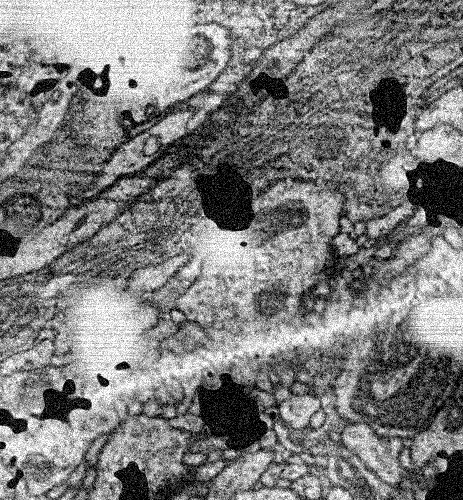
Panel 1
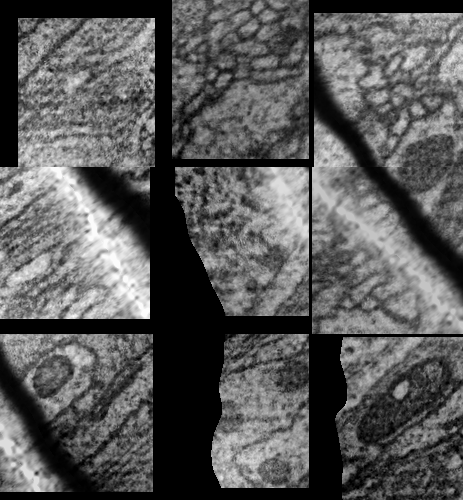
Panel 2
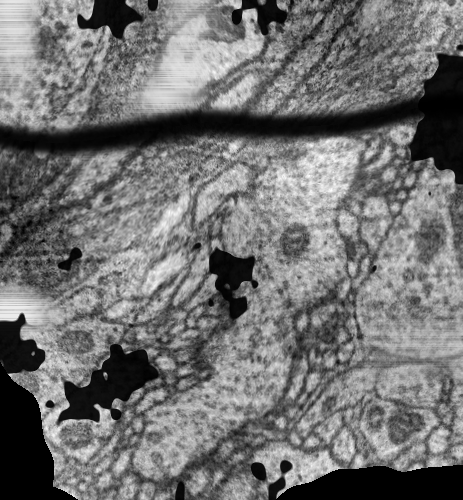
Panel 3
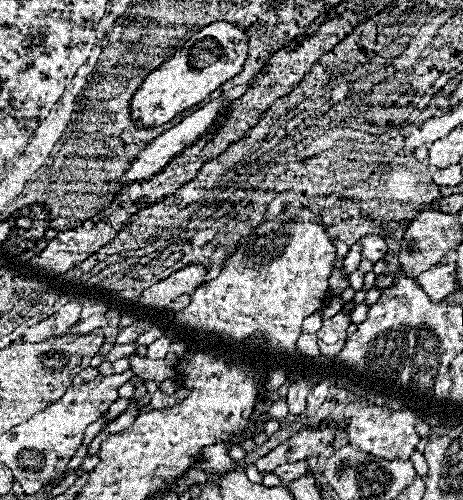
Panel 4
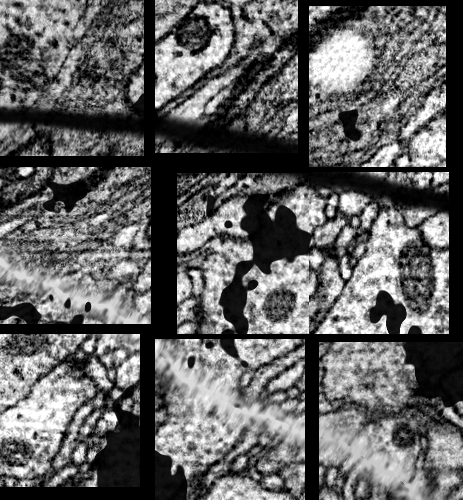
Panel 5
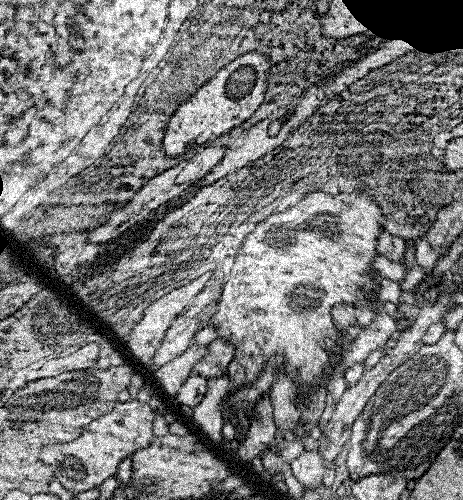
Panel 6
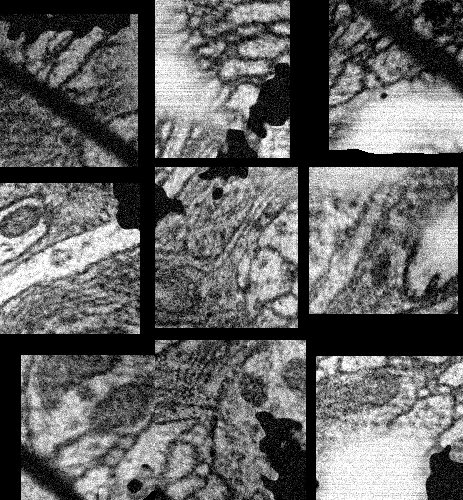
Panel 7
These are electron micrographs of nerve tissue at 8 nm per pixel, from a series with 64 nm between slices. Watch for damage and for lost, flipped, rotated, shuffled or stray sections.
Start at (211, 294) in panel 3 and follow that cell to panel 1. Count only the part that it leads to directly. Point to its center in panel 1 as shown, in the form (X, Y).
(190, 333)

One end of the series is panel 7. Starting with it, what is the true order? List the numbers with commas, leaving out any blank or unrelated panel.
7, 6, 1, 2, 4, 3, 5

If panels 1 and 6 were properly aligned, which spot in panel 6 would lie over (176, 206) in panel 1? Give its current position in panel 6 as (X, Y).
(211, 224)

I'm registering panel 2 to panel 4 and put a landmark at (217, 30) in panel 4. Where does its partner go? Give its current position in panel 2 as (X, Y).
(69, 346)

